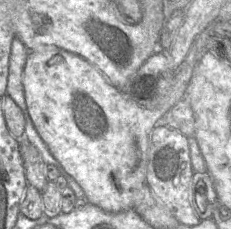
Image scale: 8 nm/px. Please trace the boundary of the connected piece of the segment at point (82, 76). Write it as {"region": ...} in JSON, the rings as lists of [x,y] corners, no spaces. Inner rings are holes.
{"region":[[[208,28],[195,38],[184,61],[175,71],[166,95],[153,109],[141,107],[126,97],[94,65],[75,53],[55,45],[45,45],[29,50],[22,79],[30,117],[52,155],[77,181],[89,203],[111,213],[132,209],[138,198],[138,192],[146,185],[151,131],[161,122],[164,115],[185,97],[193,70],[202,53],[207,51],[207,38],[210,34],[215,33],[210,32]]]}

